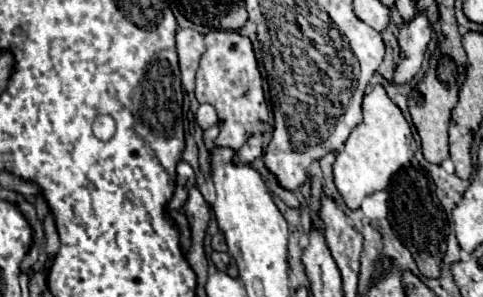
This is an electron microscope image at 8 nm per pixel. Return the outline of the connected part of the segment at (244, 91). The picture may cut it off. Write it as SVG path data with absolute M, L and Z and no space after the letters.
M211 30L205 34L205 46L207 52L201 58L197 72L195 98L201 104L211 104L217 110L217 116L223 120L223 128L213 144L239 150L249 136L269 130L269 110L265 104L257 58L251 40L231 30Z

